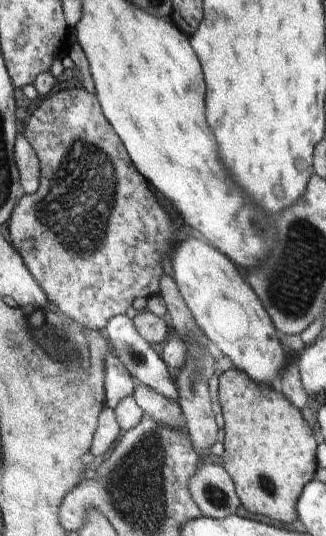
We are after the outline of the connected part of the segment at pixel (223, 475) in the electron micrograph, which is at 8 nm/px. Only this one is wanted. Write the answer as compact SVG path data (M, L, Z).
M201 464L189 478L189 492L203 518L225 520L233 516L241 500L235 494L235 484L223 466Z

